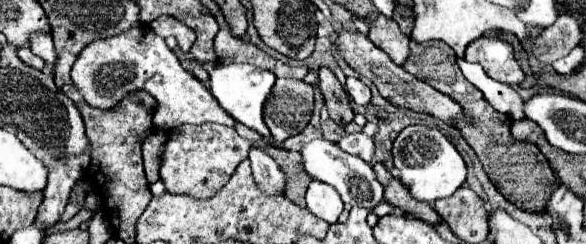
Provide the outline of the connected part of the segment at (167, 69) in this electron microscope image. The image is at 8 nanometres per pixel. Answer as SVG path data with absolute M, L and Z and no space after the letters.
M145 24L133 26L113 38L87 44L79 52L71 68L71 80L79 90L79 94L83 96L83 100L91 108L99 110L115 108L131 92L137 90L149 92L157 100L155 126L159 130L171 130L181 124L205 124L205 122L217 122L225 126L237 124L217 104L207 86L181 66L179 58L167 48L165 40Z

